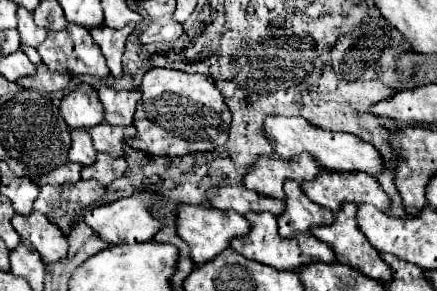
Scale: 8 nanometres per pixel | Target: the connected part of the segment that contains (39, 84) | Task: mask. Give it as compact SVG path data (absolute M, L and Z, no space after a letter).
M39 64L35 76L21 78L21 80L17 80L17 84L21 84L23 88L33 88L33 90L59 92L59 90L67 90L69 80L71 80L69 74L55 74L55 72L49 72L45 64Z

